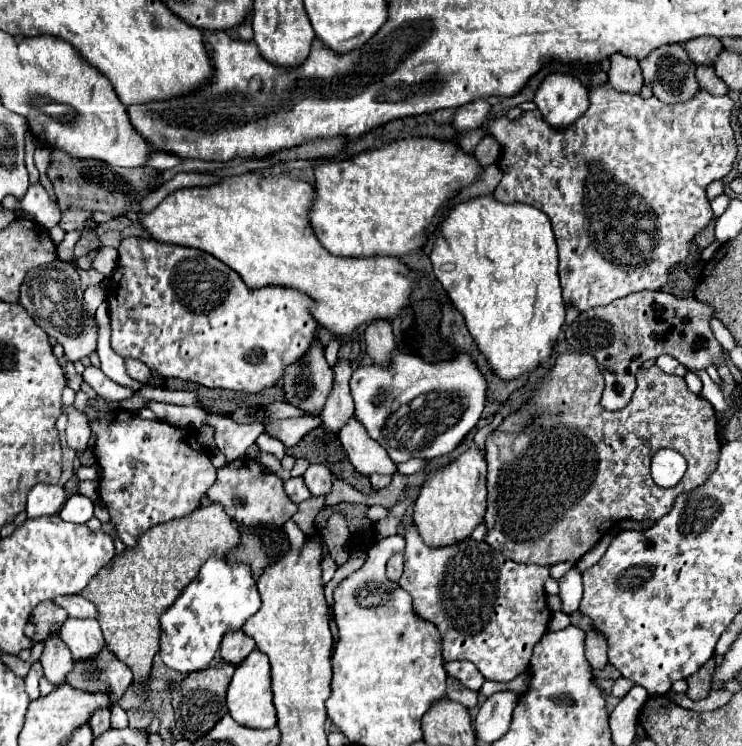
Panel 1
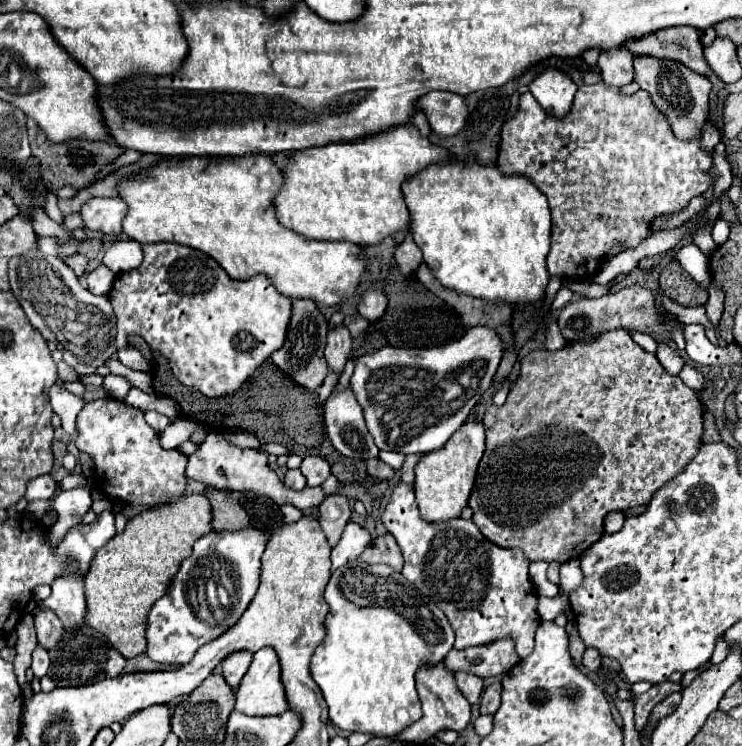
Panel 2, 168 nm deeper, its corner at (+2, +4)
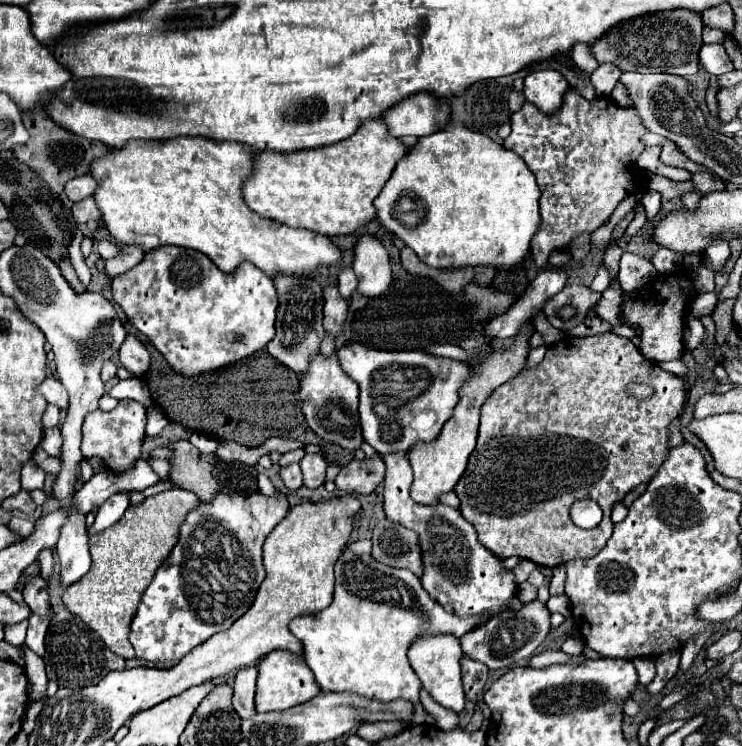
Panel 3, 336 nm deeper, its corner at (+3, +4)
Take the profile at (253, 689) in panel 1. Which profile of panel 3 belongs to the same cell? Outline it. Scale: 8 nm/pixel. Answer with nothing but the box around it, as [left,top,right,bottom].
[255,649,319,713]

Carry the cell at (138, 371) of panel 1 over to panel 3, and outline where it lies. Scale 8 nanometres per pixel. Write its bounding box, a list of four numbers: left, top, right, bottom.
[119,335,151,377]

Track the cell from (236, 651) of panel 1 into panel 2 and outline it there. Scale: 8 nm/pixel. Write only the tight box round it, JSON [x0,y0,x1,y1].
[222,651,252,691]

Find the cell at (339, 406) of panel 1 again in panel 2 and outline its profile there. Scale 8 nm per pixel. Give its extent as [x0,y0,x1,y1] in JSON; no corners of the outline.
[324,325,352,371]

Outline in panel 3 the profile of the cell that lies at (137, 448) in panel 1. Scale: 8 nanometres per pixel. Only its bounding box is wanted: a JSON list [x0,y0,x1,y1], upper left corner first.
[81,401,147,475]

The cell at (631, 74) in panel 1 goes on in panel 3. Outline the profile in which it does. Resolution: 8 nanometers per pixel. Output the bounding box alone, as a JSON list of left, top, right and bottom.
[591,63,621,97]

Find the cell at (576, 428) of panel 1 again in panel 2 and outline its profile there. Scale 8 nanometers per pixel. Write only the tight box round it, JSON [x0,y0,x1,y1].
[470,331,702,563]

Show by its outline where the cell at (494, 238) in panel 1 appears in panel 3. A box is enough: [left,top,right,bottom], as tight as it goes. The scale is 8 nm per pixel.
[375,123,541,271]

